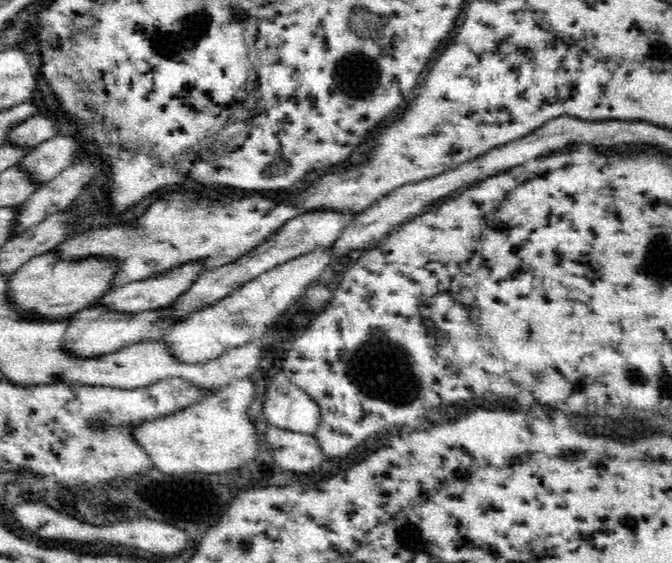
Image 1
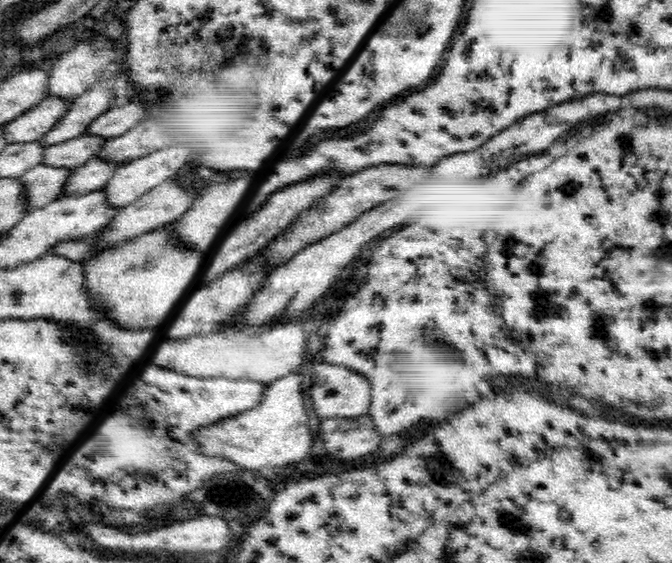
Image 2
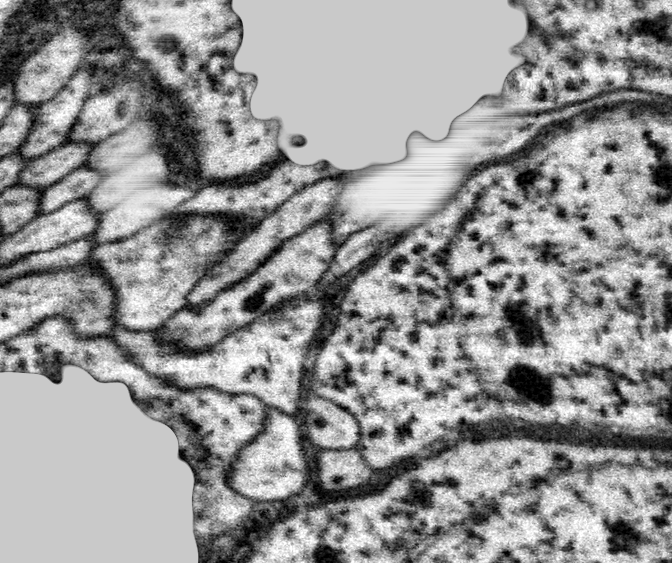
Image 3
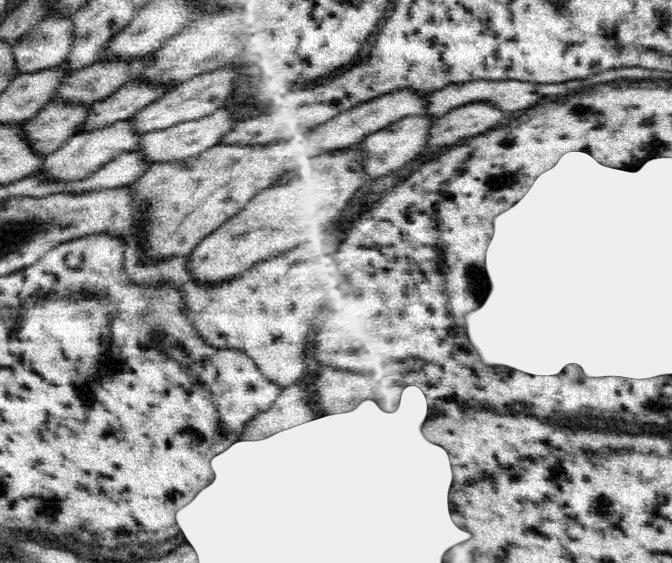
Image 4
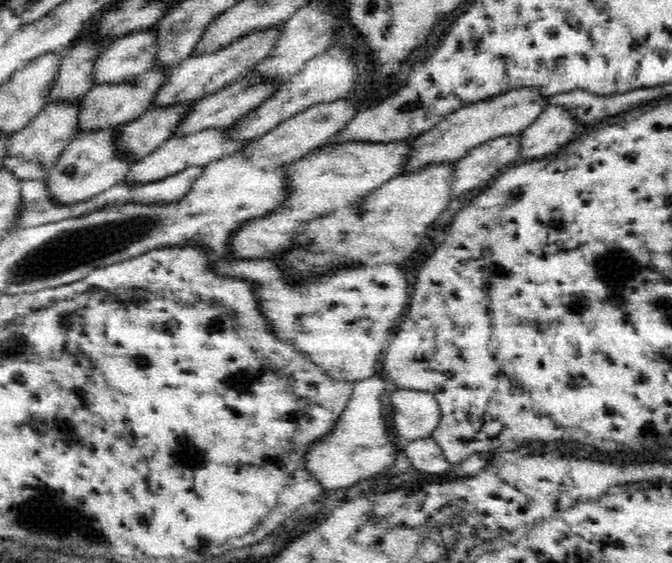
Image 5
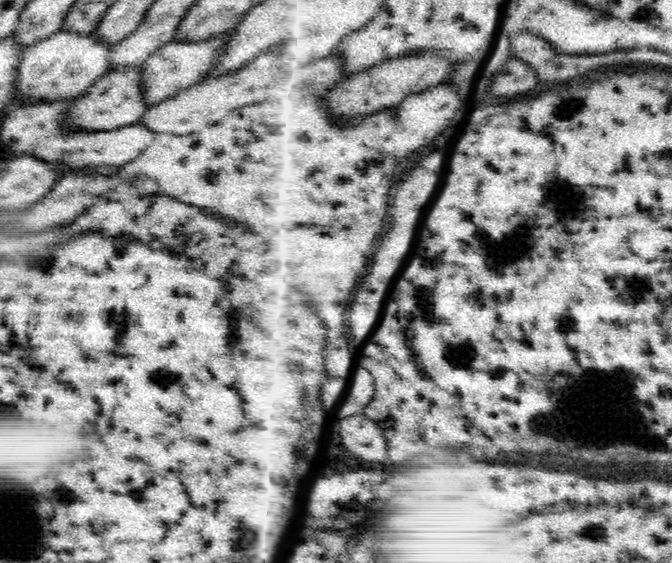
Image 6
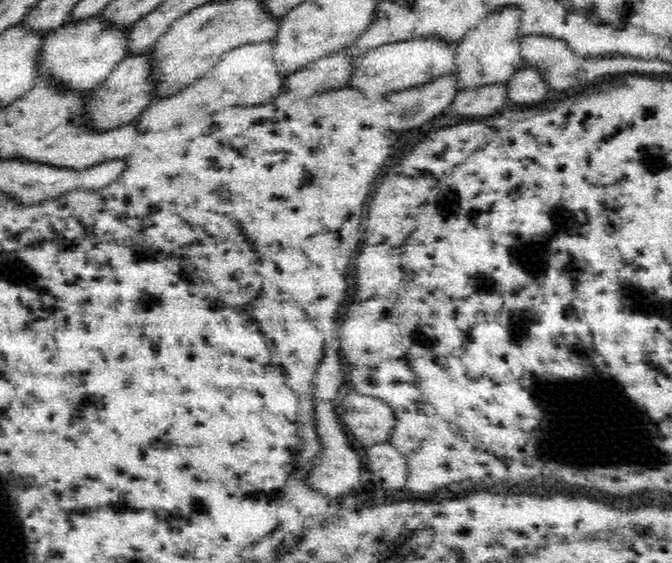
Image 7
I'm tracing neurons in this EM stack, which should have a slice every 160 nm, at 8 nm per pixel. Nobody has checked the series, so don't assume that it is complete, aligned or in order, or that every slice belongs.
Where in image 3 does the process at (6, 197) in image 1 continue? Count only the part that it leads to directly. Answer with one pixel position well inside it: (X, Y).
(80, 184)

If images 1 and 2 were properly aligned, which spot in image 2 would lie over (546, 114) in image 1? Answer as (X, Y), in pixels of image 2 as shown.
(573, 94)

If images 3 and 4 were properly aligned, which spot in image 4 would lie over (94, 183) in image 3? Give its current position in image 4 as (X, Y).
(101, 127)

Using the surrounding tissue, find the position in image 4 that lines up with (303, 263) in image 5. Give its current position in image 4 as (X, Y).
(244, 231)

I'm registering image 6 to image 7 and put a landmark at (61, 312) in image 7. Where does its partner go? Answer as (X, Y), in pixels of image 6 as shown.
(77, 296)

